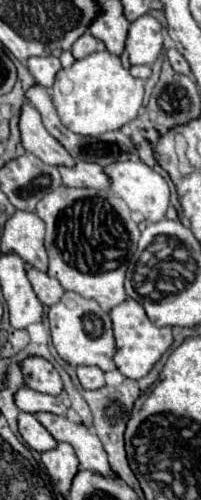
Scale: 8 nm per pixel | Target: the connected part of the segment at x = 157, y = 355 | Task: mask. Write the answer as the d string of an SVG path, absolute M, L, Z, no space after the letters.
M126 298L122 304L114 306L110 310L110 318L114 324L114 338L116 338L116 354L112 358L116 368L126 378L134 378L134 380L144 378L152 370L152 366L162 358L162 354L172 346L172 342L174 342L172 328L170 326L164 326L164 328L154 326L148 320L140 302L136 302L134 298Z

